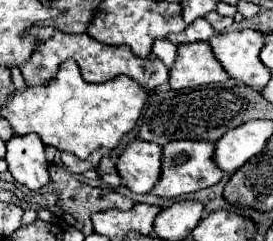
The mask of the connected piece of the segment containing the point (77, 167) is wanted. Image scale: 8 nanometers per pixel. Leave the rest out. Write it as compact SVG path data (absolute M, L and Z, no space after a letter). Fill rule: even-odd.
M97 149L97 151L93 151L91 155L89 155L89 159L77 159L73 153L61 153L61 161L63 161L63 165L71 171L71 173L85 173L85 171L89 171L89 169L95 169L97 165L99 165L99 161L101 161L101 151Z

